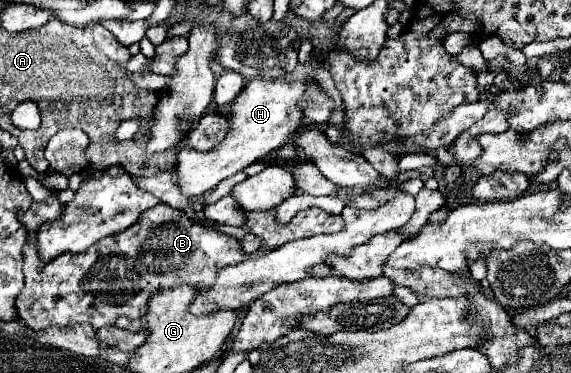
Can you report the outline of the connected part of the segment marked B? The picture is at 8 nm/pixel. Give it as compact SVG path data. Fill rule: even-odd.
M50 189L50 191L52 193L48 199L40 201L40 203L34 201L28 209L18 211L18 217L28 231L28 237L26 237L26 245L22 249L26 279L24 279L24 289L16 301L16 309L20 313L20 317L24 319L24 323L32 329L72 327L72 325L82 325L82 323L90 323L90 325L94 325L94 329L100 329L104 325L114 325L118 317L142 319L148 311L150 297L156 295L158 291L174 289L180 285L194 285L194 287L206 289L214 283L214 279L218 277L218 273L222 269L250 259L250 255L244 251L242 243L236 241L234 237L224 235L208 225L202 225L196 219L190 219L182 209L160 203L160 205L148 209L146 213L142 213L142 217L132 227L122 231L122 235L106 237L106 239L94 243L84 253L62 253L62 255L54 257L52 261L42 263L38 259L38 251L36 251L36 235L44 223L58 219L64 211L64 203L58 199L58 191L56 189Z

